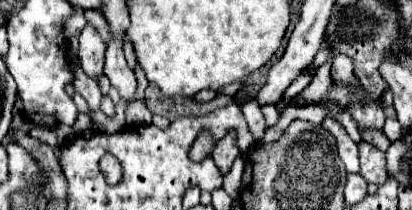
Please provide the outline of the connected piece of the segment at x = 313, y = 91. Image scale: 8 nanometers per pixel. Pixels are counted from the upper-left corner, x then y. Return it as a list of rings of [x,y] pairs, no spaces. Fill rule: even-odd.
[[[326,61],[322,66],[320,66],[314,76],[312,77],[311,83],[300,93],[298,98],[294,98],[290,103],[286,103],[283,99],[276,105],[278,111],[282,111],[289,105],[297,106],[298,104],[316,104],[324,98],[324,95],[328,92],[332,86],[332,79],[330,75],[331,62]]]

